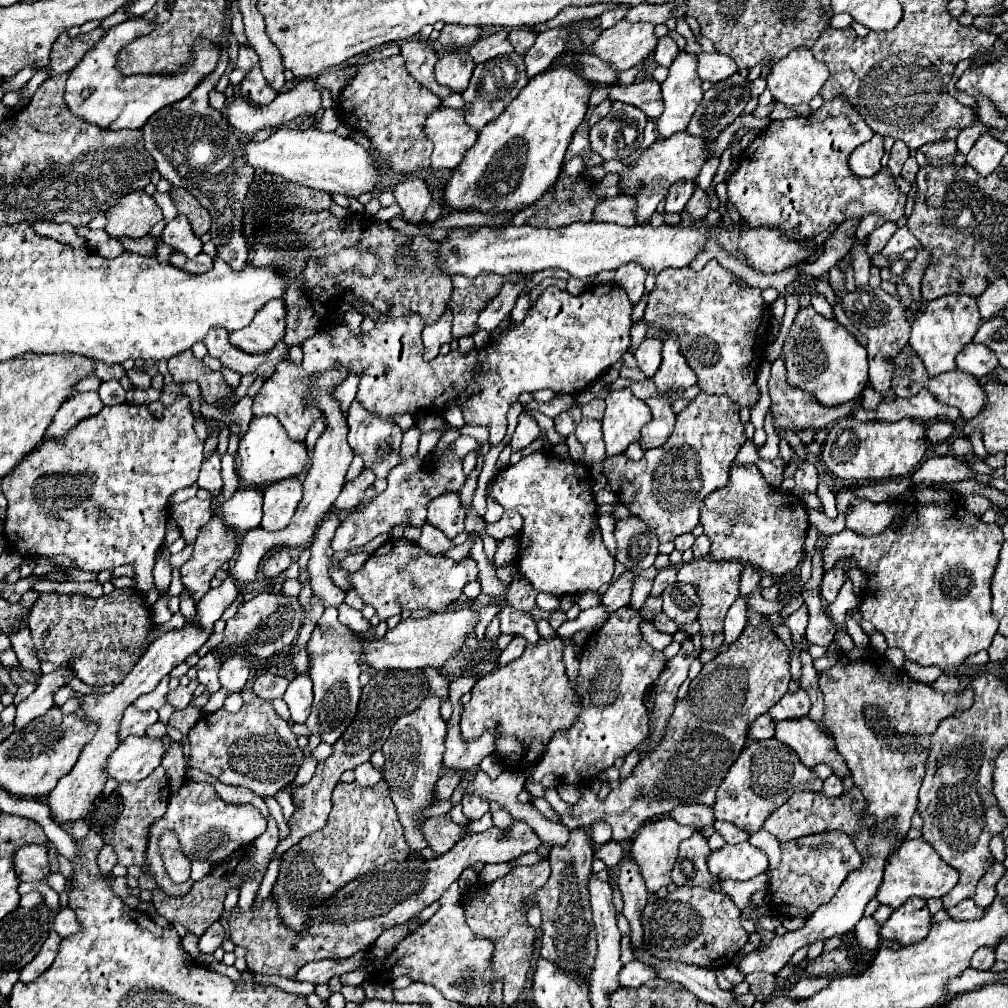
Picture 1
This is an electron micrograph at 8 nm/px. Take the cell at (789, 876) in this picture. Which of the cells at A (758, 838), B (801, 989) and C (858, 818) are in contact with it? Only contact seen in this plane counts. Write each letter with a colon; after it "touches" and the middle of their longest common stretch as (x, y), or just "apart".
A: touches (780, 858)
B: apart
C: touches (817, 832)

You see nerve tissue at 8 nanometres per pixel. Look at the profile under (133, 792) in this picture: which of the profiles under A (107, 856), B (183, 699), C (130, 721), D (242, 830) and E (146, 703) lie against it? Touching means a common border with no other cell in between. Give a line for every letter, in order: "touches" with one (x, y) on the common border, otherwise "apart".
A: touches (114, 853)
B: apart
C: apart
D: touches (148, 828)
E: apart

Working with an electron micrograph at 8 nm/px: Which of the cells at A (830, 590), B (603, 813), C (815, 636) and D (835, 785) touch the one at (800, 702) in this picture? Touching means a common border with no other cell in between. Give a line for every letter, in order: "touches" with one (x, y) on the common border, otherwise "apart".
A: apart
B: touches (777, 701)
C: apart
D: apart

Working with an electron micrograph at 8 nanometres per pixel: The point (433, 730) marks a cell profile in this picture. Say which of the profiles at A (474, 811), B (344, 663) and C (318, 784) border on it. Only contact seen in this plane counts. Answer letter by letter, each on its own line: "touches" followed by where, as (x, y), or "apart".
A: apart
B: apart
C: touches (403, 715)

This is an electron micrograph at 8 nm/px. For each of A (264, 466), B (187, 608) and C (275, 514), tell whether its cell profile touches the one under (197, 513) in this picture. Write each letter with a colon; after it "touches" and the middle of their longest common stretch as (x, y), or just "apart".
A: apart
B: apart
C: apart

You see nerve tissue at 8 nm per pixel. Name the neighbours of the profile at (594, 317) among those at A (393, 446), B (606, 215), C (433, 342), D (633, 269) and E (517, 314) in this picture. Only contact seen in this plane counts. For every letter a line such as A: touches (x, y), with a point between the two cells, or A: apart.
A: touches (371, 413)
B: apart
C: touches (423, 347)
D: touches (624, 290)
E: touches (524, 316)

